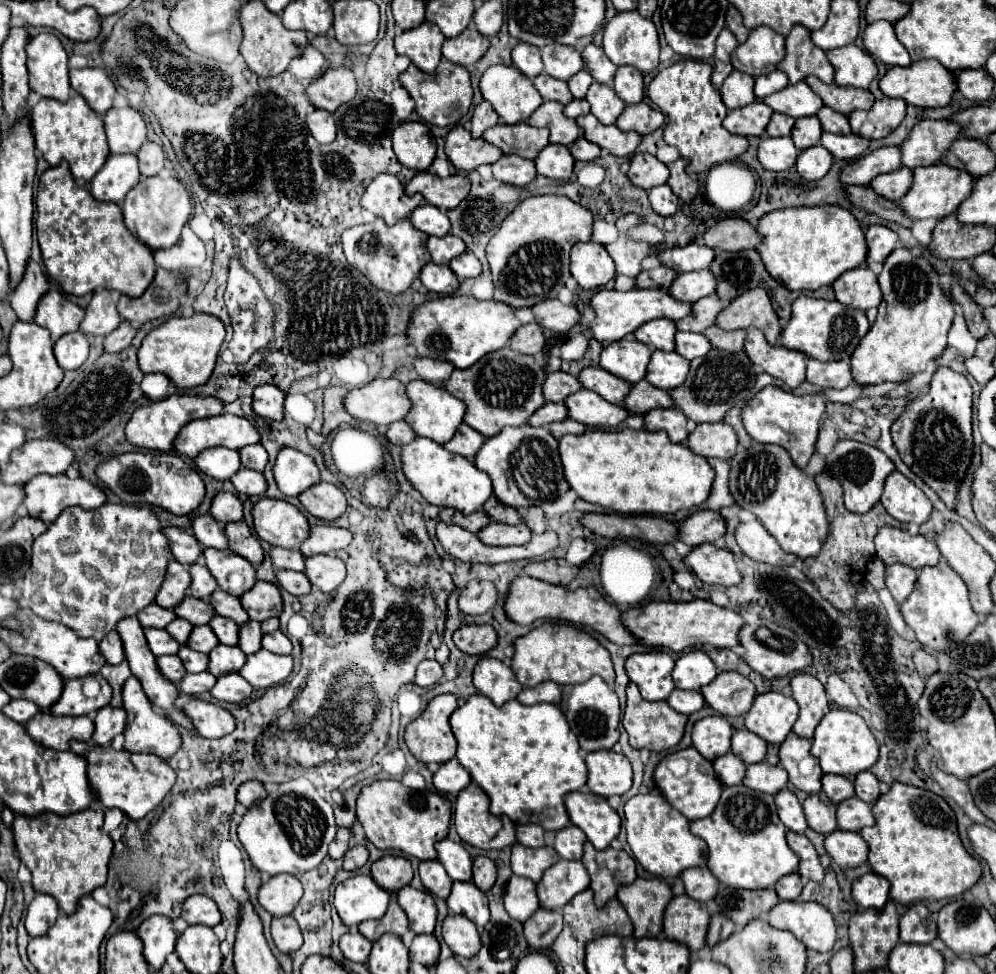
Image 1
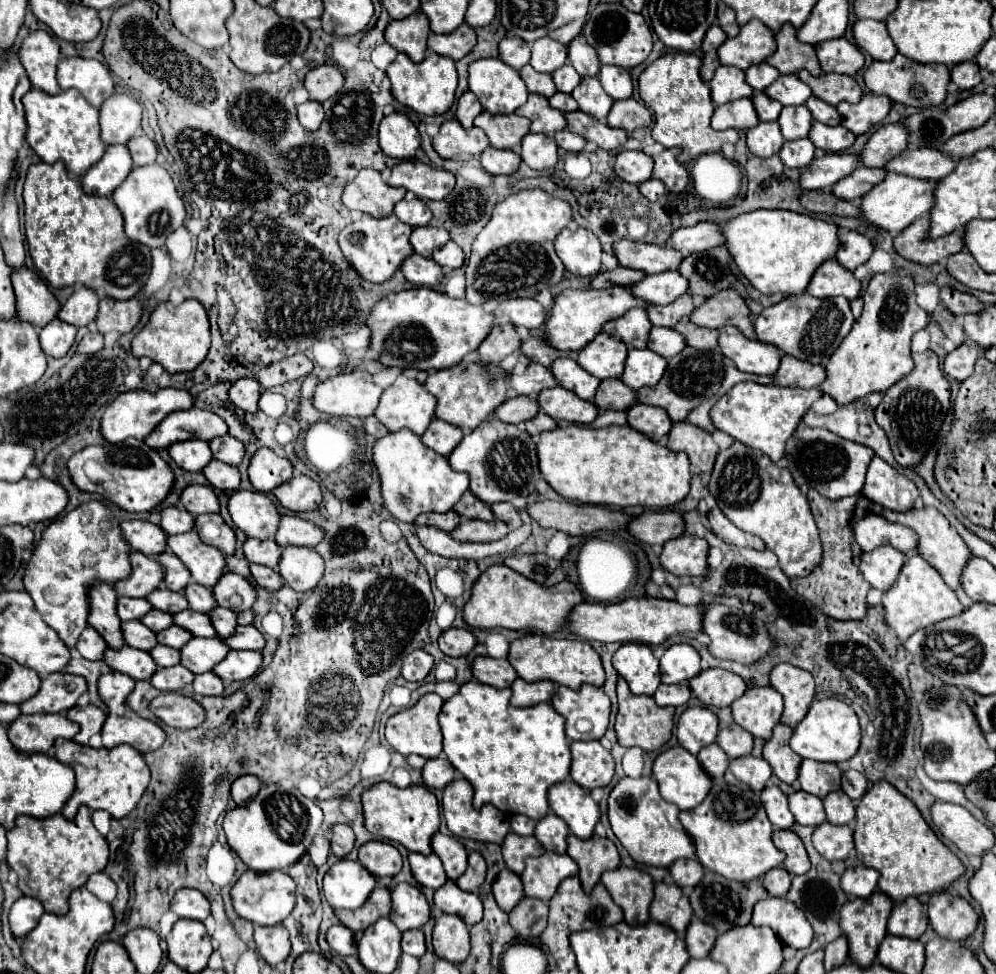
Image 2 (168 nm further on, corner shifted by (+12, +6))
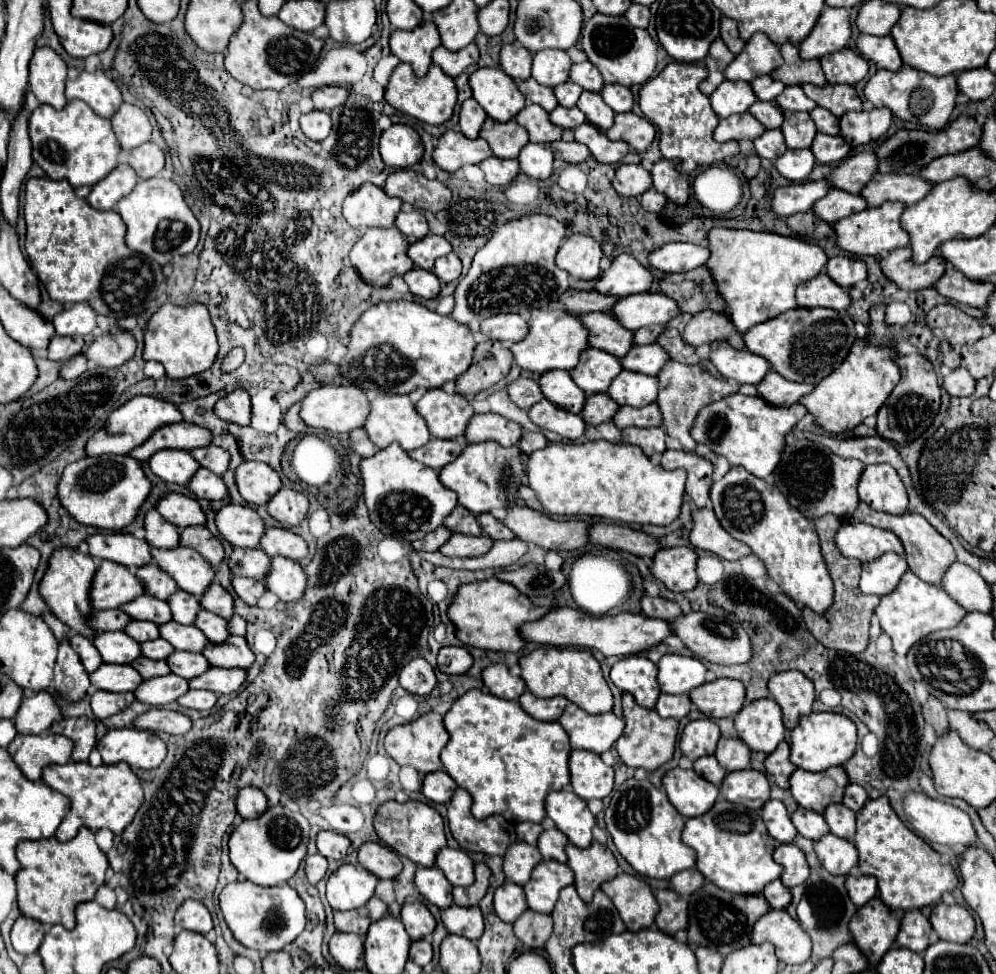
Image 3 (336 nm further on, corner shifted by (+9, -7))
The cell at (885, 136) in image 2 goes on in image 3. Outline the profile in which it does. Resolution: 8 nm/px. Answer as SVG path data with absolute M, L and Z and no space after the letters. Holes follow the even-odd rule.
M856 153L854 157L844 159L836 169L832 169L830 173L830 185L834 189L842 189L842 191L850 191L854 195L858 195L862 191L862 187L872 179L872 175L876 173L876 155L874 153Z

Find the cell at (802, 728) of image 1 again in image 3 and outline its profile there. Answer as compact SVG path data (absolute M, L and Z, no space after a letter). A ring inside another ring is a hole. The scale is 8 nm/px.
M800 671L774 673L768 681L768 689L782 709L784 727L788 731L792 731L798 725L800 715L810 715L812 703L816 699L814 685Z

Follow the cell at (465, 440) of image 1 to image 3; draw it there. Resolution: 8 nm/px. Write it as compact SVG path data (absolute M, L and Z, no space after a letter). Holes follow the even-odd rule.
M430 439L424 447L408 451L410 459L420 461L426 467L432 467L436 471L440 471L450 461L454 461L460 453L462 453L462 447L456 441L444 441L444 439Z

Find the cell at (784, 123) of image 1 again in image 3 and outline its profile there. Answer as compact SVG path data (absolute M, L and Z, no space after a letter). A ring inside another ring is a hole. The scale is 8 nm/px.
M756 101L748 109L766 129L778 129L782 125L782 109L776 105L776 101Z

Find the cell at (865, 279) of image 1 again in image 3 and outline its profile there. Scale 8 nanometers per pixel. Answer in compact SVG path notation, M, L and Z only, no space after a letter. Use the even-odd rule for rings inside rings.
M822 271L814 279L798 285L796 303L798 307L808 307L808 309L830 307L830 309L842 311L850 305L850 297L842 287L834 285L834 281Z

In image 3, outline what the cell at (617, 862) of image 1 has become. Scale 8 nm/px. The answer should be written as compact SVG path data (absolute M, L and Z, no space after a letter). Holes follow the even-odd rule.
M592 841L590 847L580 849L572 843L566 845L568 867L574 871L574 887L584 903L592 901L600 883L610 881L618 873L618 861L606 845Z

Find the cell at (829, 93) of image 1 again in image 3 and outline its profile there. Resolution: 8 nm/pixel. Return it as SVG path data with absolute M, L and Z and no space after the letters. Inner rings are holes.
M808 83L802 89L812 101L822 105L824 109L830 109L830 113L836 117L840 117L846 111L862 111L862 101L852 85L826 83L824 87L814 87Z

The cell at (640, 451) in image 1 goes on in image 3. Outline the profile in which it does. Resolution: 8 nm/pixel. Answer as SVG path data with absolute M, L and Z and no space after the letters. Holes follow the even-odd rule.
M590 441L590 443L548 443L544 449L534 451L526 465L528 485L536 491L538 501L544 511L550 515L588 515L610 519L614 523L638 523L638 525L670 525L682 505L686 471L664 471L660 465L654 465L640 447L634 445L612 445L608 441Z

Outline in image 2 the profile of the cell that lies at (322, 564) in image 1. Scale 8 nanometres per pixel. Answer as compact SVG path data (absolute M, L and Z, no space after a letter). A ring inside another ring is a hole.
M287 546L281 554L279 574L293 590L311 590L323 576L323 558L313 548Z

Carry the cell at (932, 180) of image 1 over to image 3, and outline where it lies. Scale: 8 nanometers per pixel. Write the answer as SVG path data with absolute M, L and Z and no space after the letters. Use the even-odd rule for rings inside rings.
M888 201L882 207L866 209L866 211L850 215L846 219L840 219L838 223L832 225L836 245L842 251L846 251L846 253L850 253L854 257L868 257L868 255L884 257L886 253L890 253L890 251L894 251L898 247L906 247L910 243L910 237L900 227L900 215L902 215L902 211L904 211L902 203L890 203Z

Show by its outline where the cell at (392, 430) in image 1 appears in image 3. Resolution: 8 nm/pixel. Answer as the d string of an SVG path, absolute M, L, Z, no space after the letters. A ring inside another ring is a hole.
M360 427L360 429L354 429L350 431L350 449L354 453L358 453L360 457L370 457L374 455L378 449L370 443L370 439L366 437L366 431Z

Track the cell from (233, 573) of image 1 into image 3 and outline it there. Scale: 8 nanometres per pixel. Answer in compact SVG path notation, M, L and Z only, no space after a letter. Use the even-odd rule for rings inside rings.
M188 547L174 549L152 549L152 559L156 565L168 573L182 591L200 597L214 579L214 571L202 555L190 551Z

